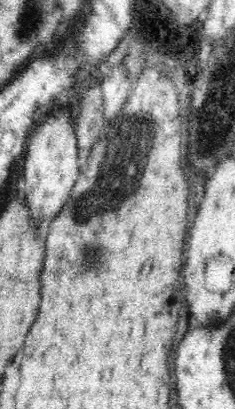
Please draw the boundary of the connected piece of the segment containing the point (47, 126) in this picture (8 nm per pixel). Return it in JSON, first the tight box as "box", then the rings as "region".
{"box":[23,106,80,228],"region":[[[57,106],[51,114],[43,118],[41,126],[37,126],[31,134],[23,168],[27,207],[31,209],[31,217],[35,219],[37,228],[43,220],[49,220],[59,214],[62,206],[70,199],[71,191],[78,179],[80,166],[75,130],[75,120],[71,118],[71,112],[67,108]]]}

